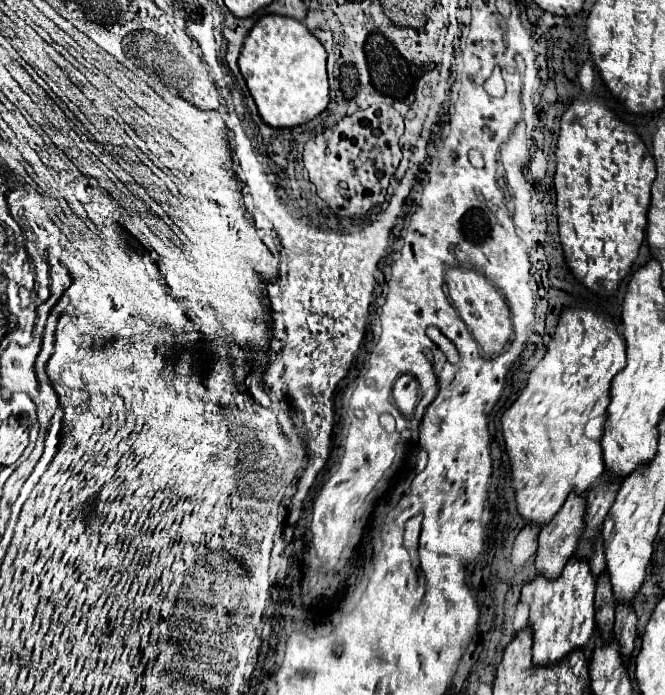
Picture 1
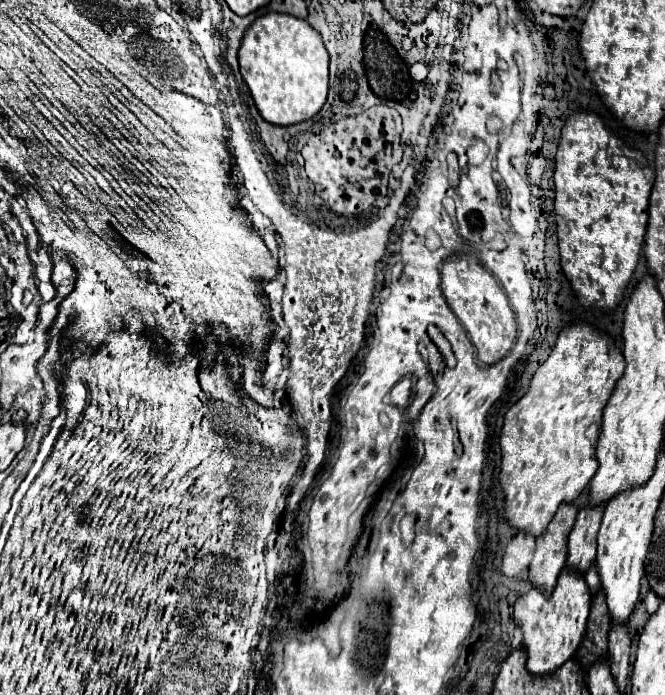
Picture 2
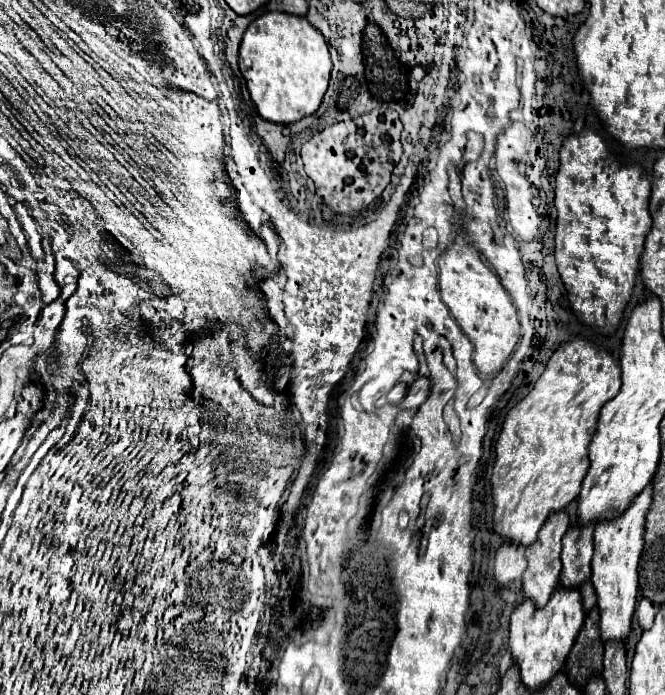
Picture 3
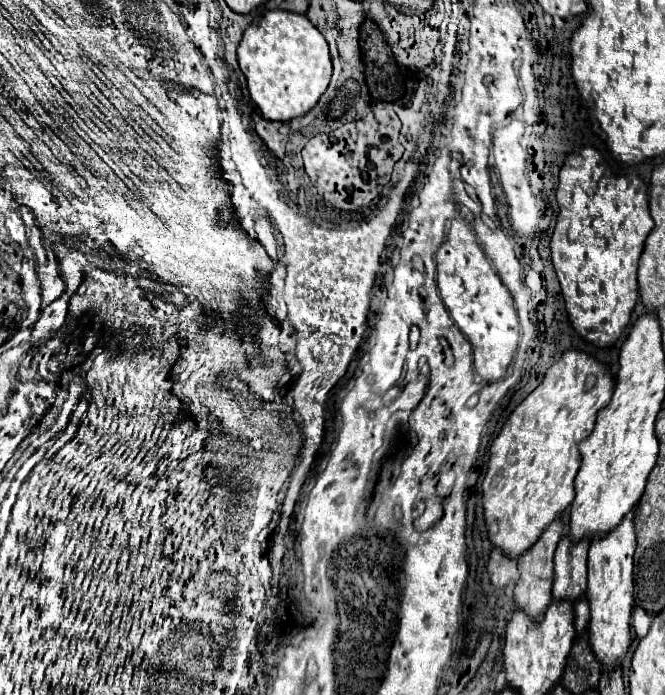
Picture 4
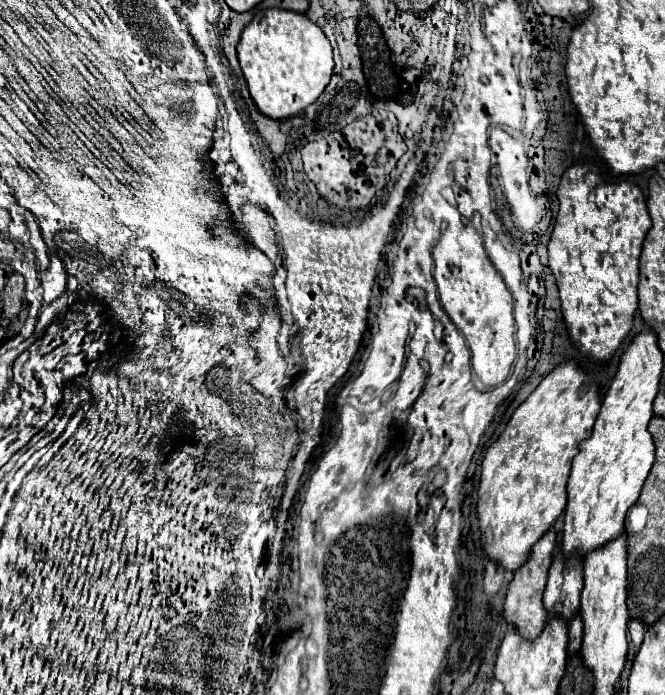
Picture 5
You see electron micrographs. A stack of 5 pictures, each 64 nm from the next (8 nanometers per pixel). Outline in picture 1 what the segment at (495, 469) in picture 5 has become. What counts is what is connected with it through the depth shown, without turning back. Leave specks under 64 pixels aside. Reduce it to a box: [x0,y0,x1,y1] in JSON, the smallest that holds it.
[502,308,626,528]

